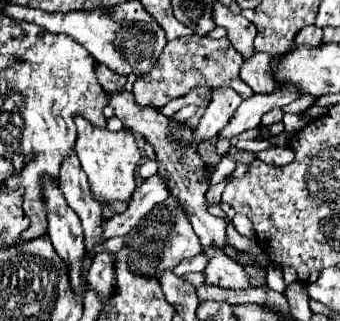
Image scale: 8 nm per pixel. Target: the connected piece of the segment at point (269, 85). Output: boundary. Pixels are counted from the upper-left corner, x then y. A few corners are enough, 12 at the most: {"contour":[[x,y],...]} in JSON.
{"contour":[[256,52],[240,78],[256,94],[281,88],[270,77],[270,55]]}

